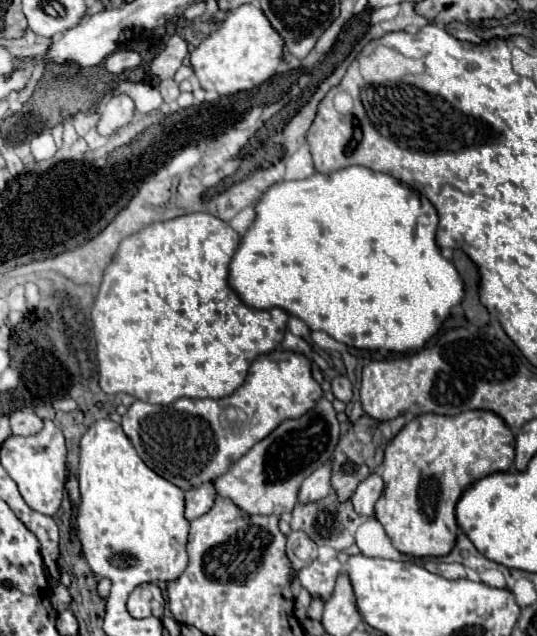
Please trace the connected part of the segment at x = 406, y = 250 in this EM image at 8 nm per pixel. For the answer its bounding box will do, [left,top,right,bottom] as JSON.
[229,167,463,351]

